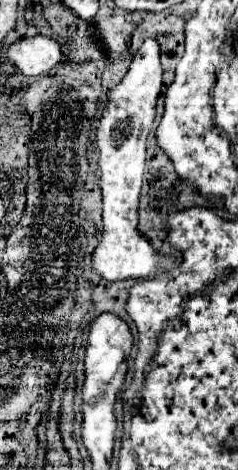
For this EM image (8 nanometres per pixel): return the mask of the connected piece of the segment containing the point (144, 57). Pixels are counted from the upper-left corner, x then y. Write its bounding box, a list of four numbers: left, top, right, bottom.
[92,38,174,282]

